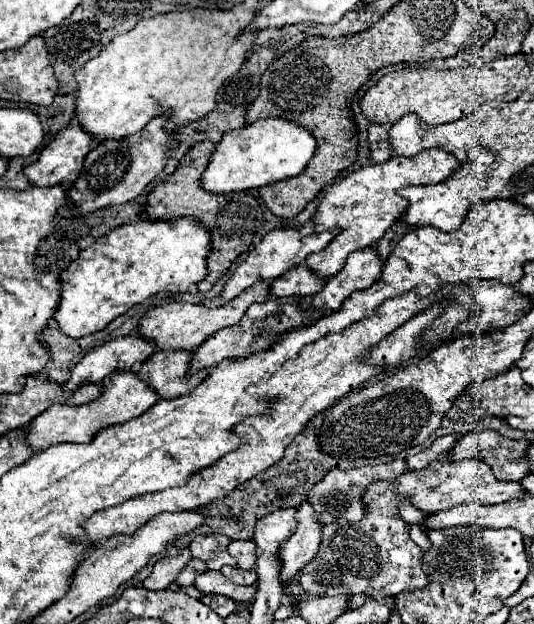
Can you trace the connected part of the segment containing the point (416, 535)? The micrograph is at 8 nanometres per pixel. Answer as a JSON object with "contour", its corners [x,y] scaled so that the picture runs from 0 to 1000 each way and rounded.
{"contour":[[[787,841],[772,843],[768,849],[768,861],[788,878],[792,886],[805,880],[805,867],[798,859],[794,845]]]}

